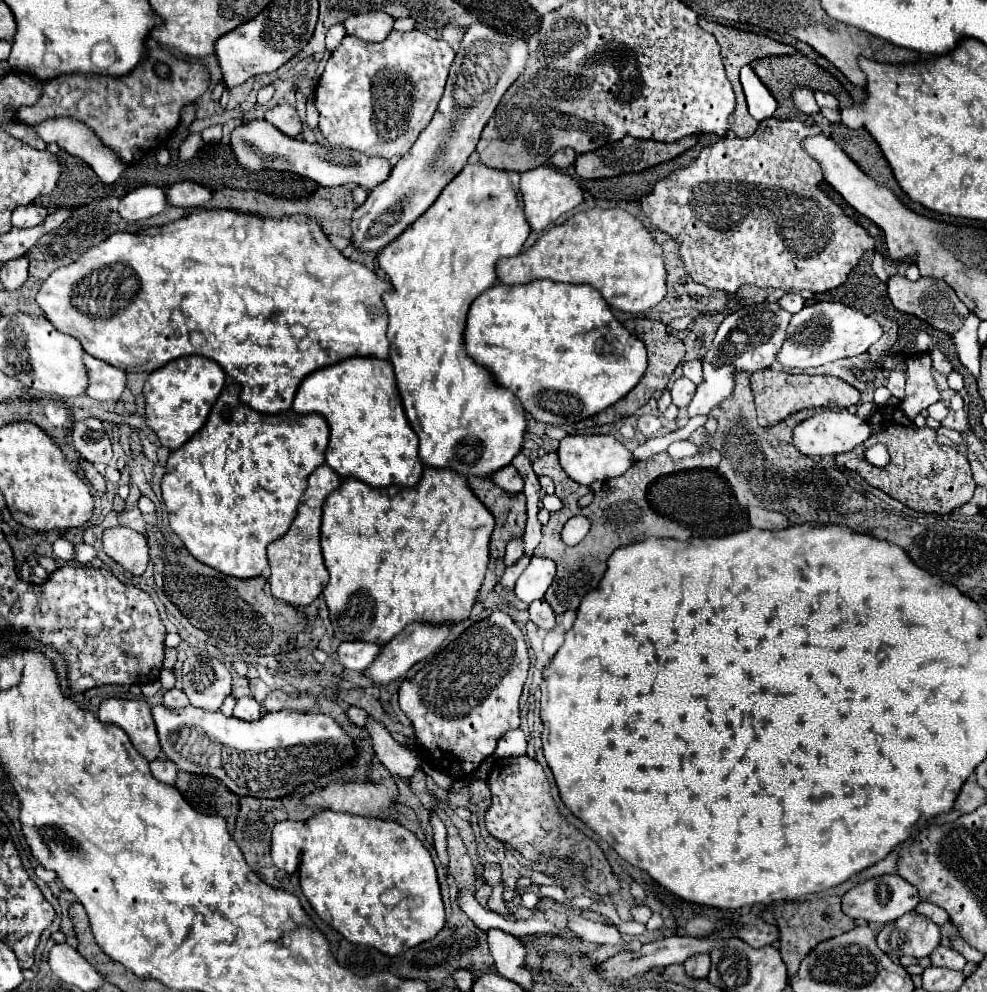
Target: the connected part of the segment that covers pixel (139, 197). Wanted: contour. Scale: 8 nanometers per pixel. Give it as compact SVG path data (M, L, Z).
M143 185L127 193L119 203L119 217L133 223L159 215L167 207L165 191L155 185Z

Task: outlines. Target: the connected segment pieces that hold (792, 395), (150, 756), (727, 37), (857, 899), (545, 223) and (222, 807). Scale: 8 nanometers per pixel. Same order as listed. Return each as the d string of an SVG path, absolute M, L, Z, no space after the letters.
M771 369L757 371L751 377L751 389L755 393L755 405L759 423L763 427L773 427L787 419L791 413L797 413L801 409L809 407L841 407L847 409L851 405L857 405L861 399L861 393L851 387L849 383L837 379L837 377L811 377L811 375L789 375L789 373L777 373Z
M105 699L99 705L97 717L103 723L113 723L121 727L129 735L133 747L147 761L157 759L161 749L149 703L141 699Z
M699 19L699 27L717 39L721 47L721 57L725 63L727 79L731 81L735 97L737 97L737 111L745 111L747 115L747 103L745 103L745 95L741 93L741 83L739 83L739 69L743 65L749 65L755 59L763 59L771 55L791 55L795 53L795 49L791 45L773 41L765 35L741 31L735 27L725 27L715 21Z
M881 875L863 881L855 885L851 891L847 891L843 897L843 911L853 919L865 919L869 923L891 923L901 915L905 915L907 911L913 911L917 903L919 903L919 893L909 881L905 881L899 875Z
M543 165L543 167L521 173L521 193L525 201L525 215L533 231L547 229L563 213L569 213L571 209L575 209L585 201L581 185L573 177L569 177L567 173L561 173L551 165Z
M179 771L175 787L181 791L185 801L199 813L225 817L227 829L229 833L233 833L239 811L239 797L231 793L223 785L223 781L211 775L195 775L187 771Z

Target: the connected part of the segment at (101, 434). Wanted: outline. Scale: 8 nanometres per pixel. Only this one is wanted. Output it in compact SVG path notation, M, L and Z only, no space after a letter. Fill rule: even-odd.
M83 419L73 425L73 447L93 465L107 465L111 461L111 439L105 431L103 421L99 419Z

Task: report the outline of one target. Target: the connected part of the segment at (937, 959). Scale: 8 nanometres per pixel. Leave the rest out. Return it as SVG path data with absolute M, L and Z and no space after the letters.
M945 947L935 949L935 953L931 953L929 959L931 959L933 967L947 967L947 969L957 969L957 971L961 971L963 965L967 963L961 953L953 951L953 949L945 949Z

